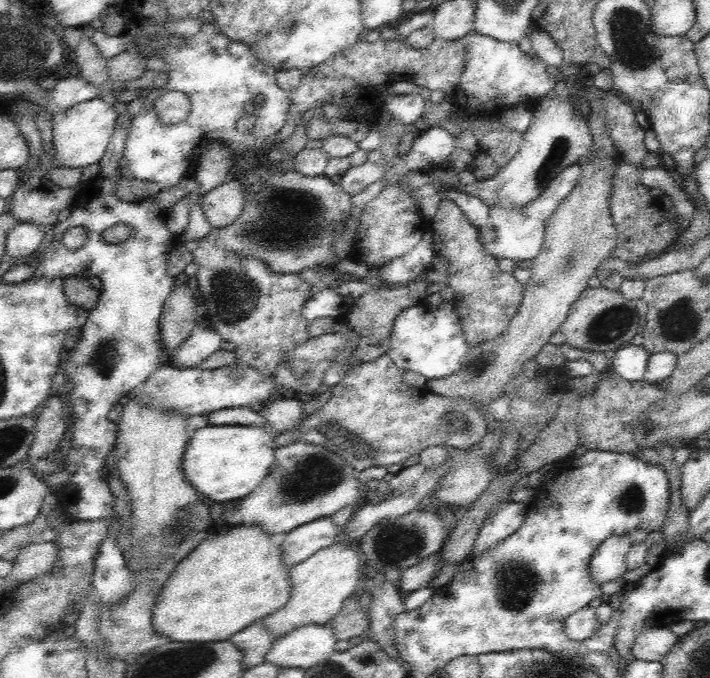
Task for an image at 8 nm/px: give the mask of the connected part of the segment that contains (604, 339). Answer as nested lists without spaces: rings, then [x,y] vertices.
[[[604,286],[584,290],[572,304],[568,316],[559,328],[566,338],[568,346],[585,351],[615,352],[626,346],[636,334],[640,316],[636,309],[637,302],[624,298],[619,291],[608,290]]]

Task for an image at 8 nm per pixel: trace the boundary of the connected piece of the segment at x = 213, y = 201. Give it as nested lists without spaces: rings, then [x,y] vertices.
[[[230,180],[201,195],[199,203],[215,231],[236,221],[243,211],[245,199],[242,184]]]

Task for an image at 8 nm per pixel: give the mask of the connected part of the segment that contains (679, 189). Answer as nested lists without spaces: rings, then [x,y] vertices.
[[[662,164],[654,168],[643,168],[641,181],[646,188],[660,188],[663,192],[668,195],[676,204],[678,204],[677,214],[690,214],[694,212],[694,205],[686,197],[686,190],[683,186],[680,186],[674,180],[674,177],[665,170]]]

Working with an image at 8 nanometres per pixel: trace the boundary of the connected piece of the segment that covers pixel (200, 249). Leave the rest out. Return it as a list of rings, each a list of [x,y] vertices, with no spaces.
[[[212,234],[185,246],[199,267],[196,278],[212,328],[224,341],[234,344],[237,363],[250,366],[260,374],[273,375],[282,364],[284,354],[310,338],[301,311],[312,296],[312,282],[302,279],[300,272],[288,276],[274,273],[258,258],[228,254],[218,246]]]

